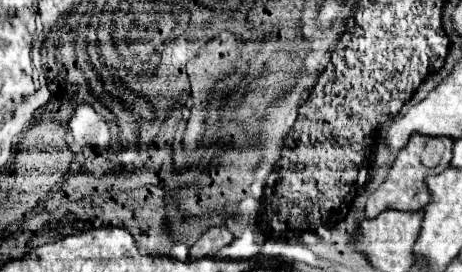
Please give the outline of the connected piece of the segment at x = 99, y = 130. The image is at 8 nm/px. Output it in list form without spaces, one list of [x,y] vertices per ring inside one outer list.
[[[82,103],[74,109],[74,113],[68,119],[68,127],[74,139],[84,139],[94,151],[108,149],[110,145],[108,121],[88,103]]]

